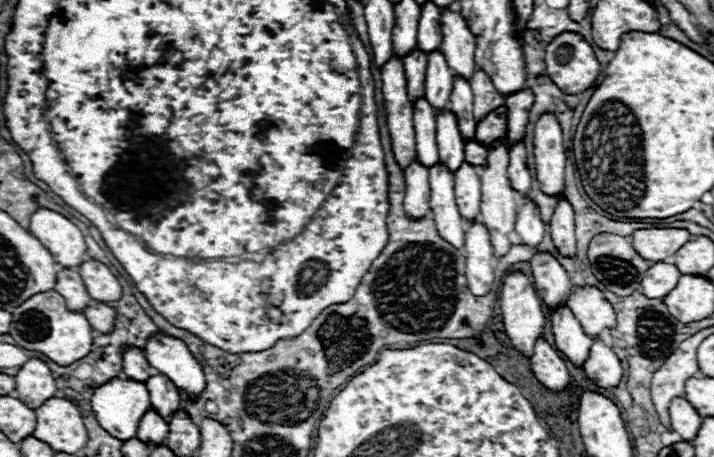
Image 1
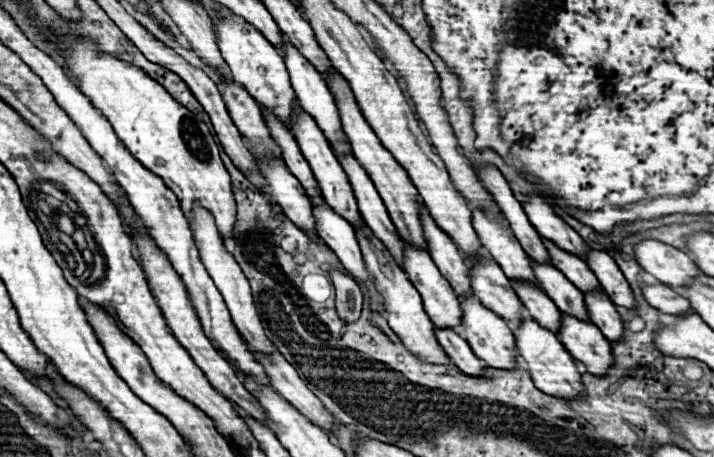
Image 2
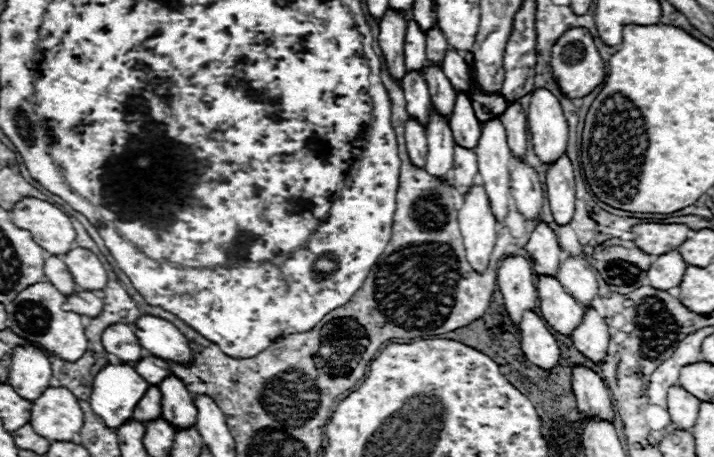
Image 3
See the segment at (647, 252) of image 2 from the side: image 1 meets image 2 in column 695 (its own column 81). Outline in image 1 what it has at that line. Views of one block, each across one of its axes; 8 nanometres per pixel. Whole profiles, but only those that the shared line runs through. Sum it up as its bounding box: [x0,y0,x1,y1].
[78,258,122,302]

